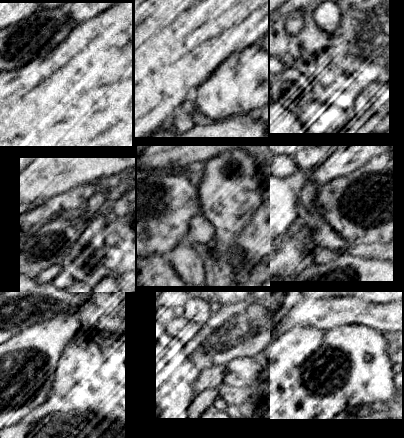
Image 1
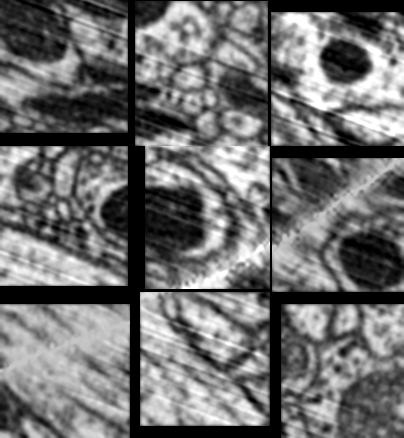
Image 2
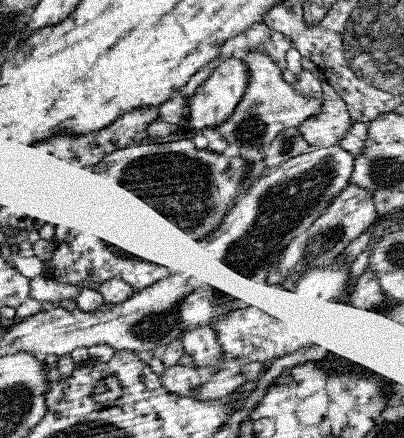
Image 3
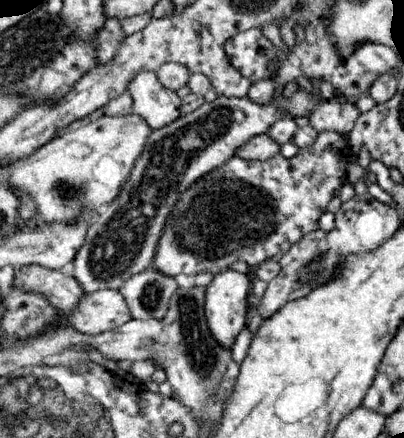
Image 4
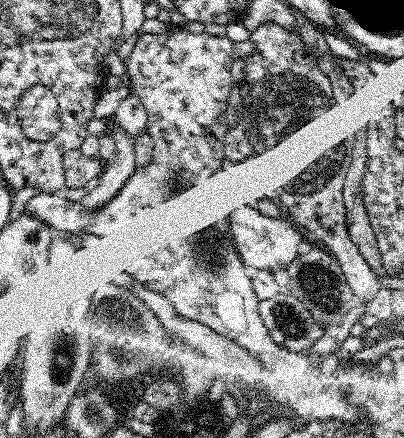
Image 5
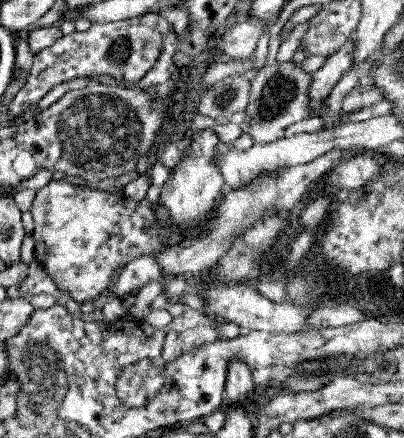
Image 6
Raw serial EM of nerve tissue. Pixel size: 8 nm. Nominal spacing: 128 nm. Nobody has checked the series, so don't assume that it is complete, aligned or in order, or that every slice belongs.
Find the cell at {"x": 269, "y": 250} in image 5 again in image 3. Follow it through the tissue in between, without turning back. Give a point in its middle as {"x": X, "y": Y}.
{"x": 212, "y": 103}

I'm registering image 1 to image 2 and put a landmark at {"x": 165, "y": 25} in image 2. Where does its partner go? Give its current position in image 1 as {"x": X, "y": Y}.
{"x": 168, "y": 385}

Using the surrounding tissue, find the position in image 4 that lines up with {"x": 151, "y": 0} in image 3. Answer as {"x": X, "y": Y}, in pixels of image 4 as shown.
{"x": 313, "y": 394}

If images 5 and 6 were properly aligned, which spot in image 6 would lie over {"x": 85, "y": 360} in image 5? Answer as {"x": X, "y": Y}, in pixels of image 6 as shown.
{"x": 350, "y": 330}

